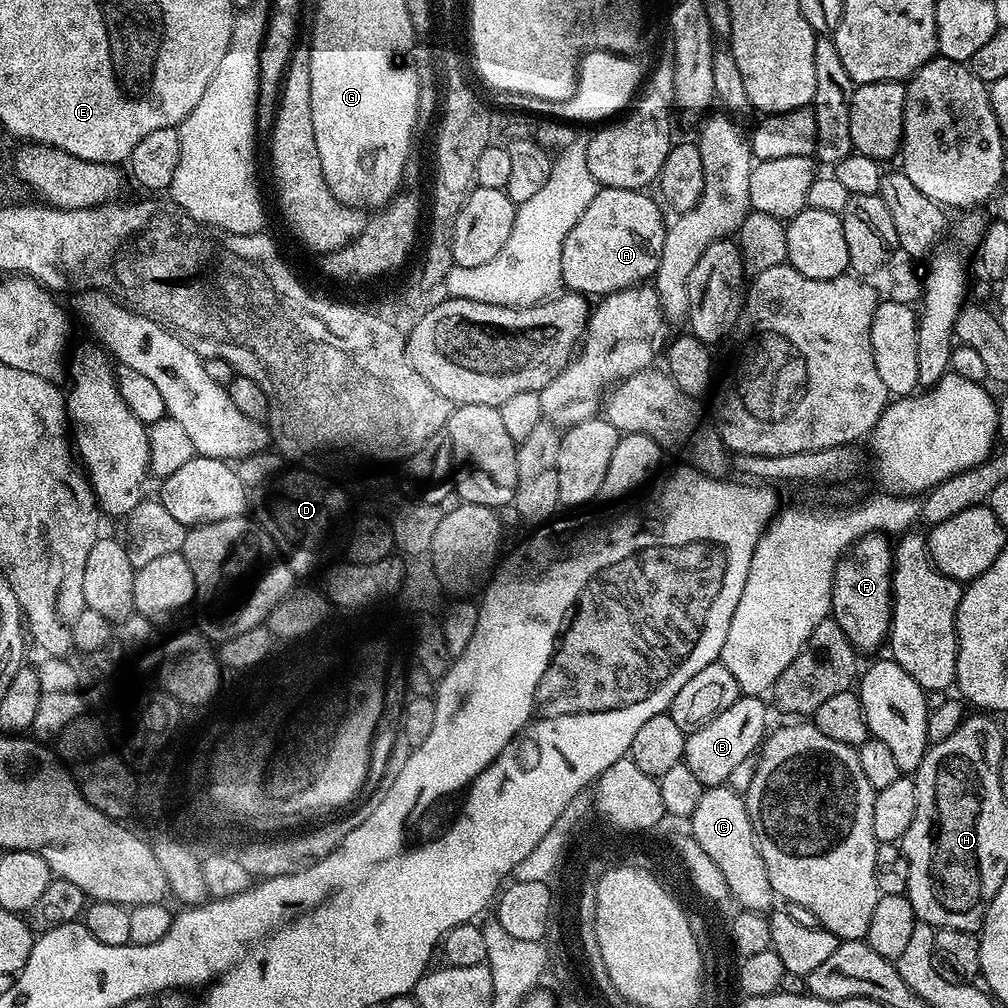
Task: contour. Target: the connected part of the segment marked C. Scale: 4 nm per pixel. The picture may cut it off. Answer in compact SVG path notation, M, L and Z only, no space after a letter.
M705 788L698 807L690 818L692 837L714 858L718 870L722 870L722 878L726 878L728 895L740 903L741 909L749 912L767 913L773 907L774 893L770 886L770 878L766 874L766 866L762 862L762 854L756 845L756 835L750 822L750 814L744 805L744 797L732 788Z

